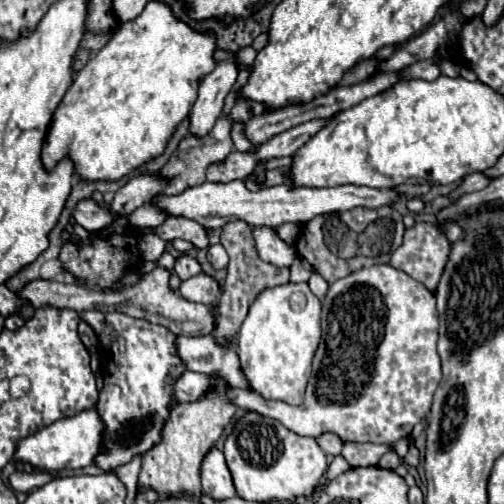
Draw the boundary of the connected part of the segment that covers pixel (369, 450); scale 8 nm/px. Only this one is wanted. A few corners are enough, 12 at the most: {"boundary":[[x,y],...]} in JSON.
{"boundary":[[345,442],[341,456],[351,466],[377,466],[392,444]]}

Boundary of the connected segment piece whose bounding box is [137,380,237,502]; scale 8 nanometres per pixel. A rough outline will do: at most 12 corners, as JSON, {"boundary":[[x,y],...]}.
{"boundary":[[225,382],[177,404],[143,454],[137,494],[199,502],[201,464],[235,406]]}

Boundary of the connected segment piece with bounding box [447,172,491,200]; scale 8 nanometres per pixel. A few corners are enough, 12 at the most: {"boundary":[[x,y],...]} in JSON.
{"boundary":[[483,172],[467,175],[460,186],[447,195],[457,200],[463,194],[482,190],[491,179]]}

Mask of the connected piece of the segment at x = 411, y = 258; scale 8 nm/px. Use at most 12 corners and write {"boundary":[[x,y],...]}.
{"boundary":[[417,222],[391,266],[435,292],[449,260],[445,234]]}

